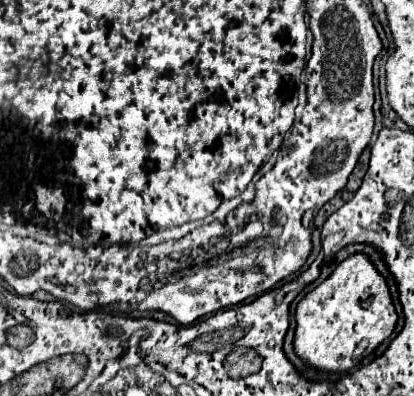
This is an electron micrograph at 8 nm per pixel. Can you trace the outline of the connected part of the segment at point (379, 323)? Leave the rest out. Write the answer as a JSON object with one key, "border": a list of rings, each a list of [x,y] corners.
{"border":[[[355,254],[341,262],[325,282],[297,304],[293,346],[299,358],[319,370],[347,372],[353,368],[353,350],[357,344],[373,340],[373,346],[379,346],[391,336],[395,324],[397,314],[385,278],[373,268],[365,254]]]}

